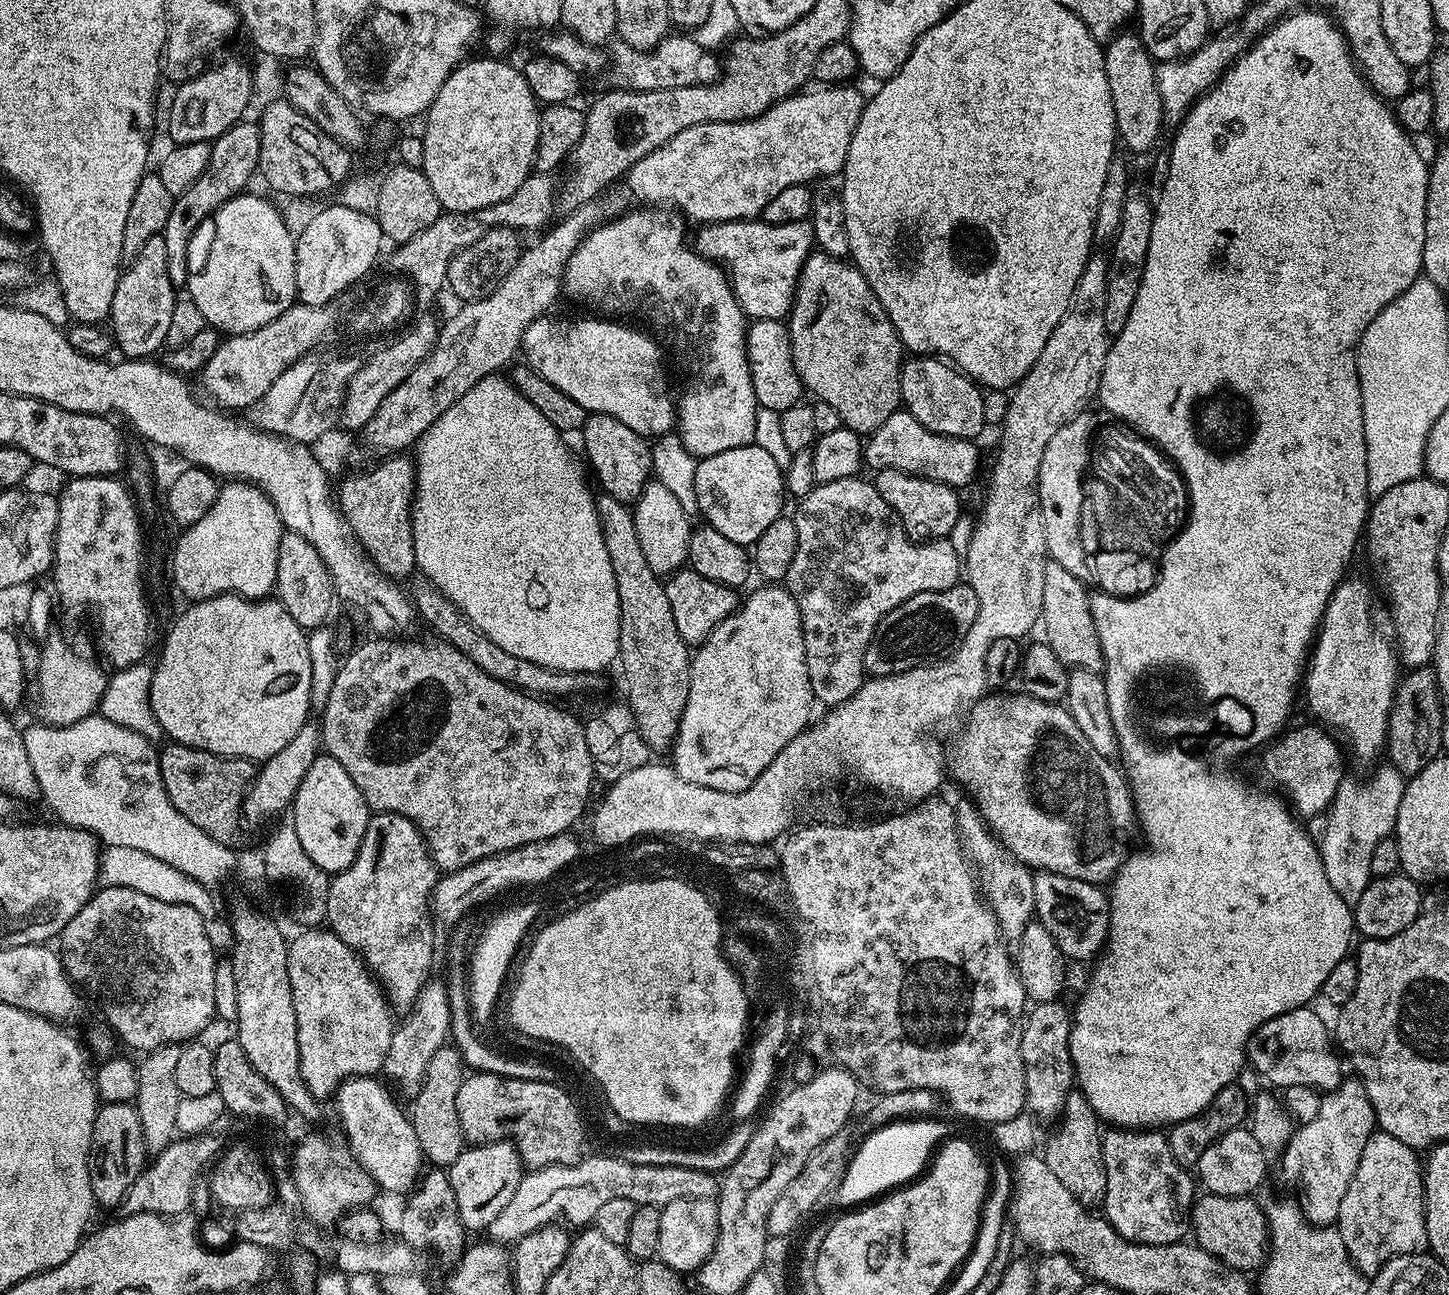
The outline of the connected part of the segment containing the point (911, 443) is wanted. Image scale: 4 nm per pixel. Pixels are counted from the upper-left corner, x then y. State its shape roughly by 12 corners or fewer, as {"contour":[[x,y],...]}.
{"contour":[[890,414],[864,440],[873,473],[893,468],[964,490],[976,440]]}

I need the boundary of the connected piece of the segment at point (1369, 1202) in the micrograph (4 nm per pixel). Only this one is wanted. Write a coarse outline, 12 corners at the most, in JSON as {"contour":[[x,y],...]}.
{"contour":[[1375,1131],[1335,1227],[1358,1271],[1428,1248],[1417,1149]]}

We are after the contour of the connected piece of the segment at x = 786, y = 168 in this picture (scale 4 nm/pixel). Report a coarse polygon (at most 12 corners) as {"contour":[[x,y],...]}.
{"contour":[[801,90],[674,134],[626,174],[640,206],[750,220],[843,173],[865,93]]}

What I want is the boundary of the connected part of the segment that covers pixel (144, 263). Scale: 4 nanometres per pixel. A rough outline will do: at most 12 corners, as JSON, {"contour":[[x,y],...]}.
{"contour":[[163,235],[121,271],[110,331],[128,358],[167,345],[178,290]]}

